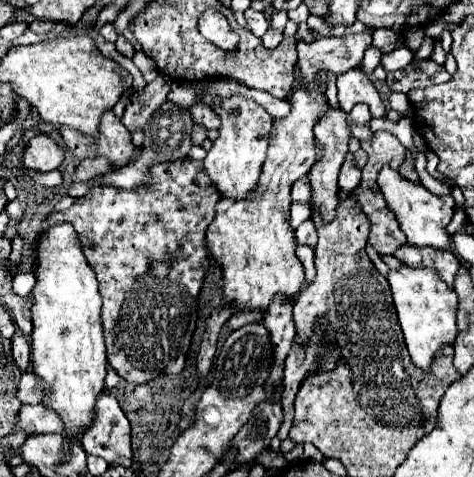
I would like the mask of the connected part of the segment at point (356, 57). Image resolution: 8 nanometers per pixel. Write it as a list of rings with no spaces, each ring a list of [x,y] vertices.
[[[372,31],[344,37],[318,37],[314,43],[298,41],[296,71],[308,83],[324,69],[334,75],[358,67],[366,47],[372,45]]]

